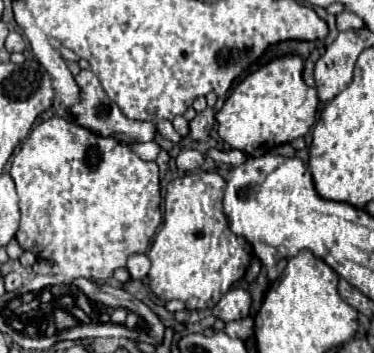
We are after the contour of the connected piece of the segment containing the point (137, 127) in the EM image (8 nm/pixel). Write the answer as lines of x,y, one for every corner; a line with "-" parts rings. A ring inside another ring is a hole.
81,70
81,74
75,76
75,82
81,88
81,102
71,108
71,112
75,114
77,124
81,124
87,130
93,130
93,132
97,132
101,136
123,136
123,138
127,136
127,138
137,140
137,142
151,142
153,140
153,136
155,136
155,124
127,118
121,112
121,108
115,102
109,100
109,96
105,94
105,90
101,88
99,78
91,70

